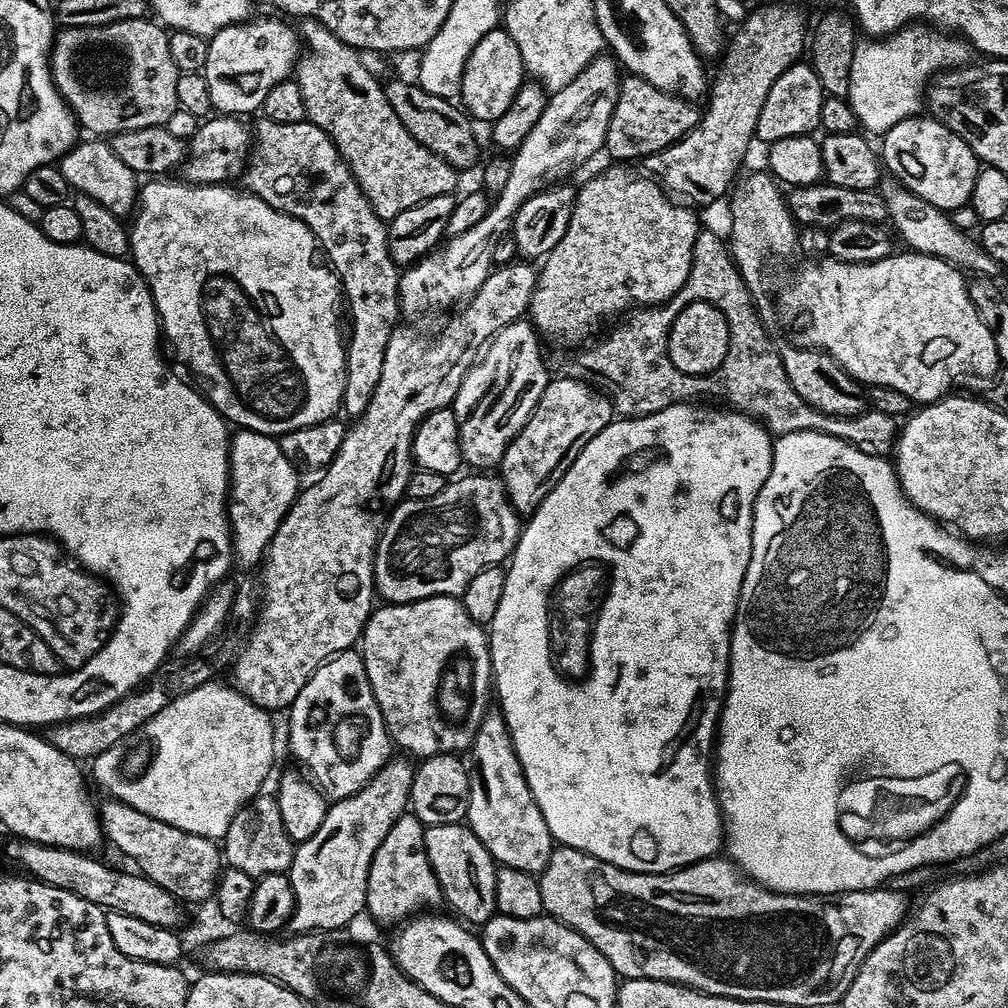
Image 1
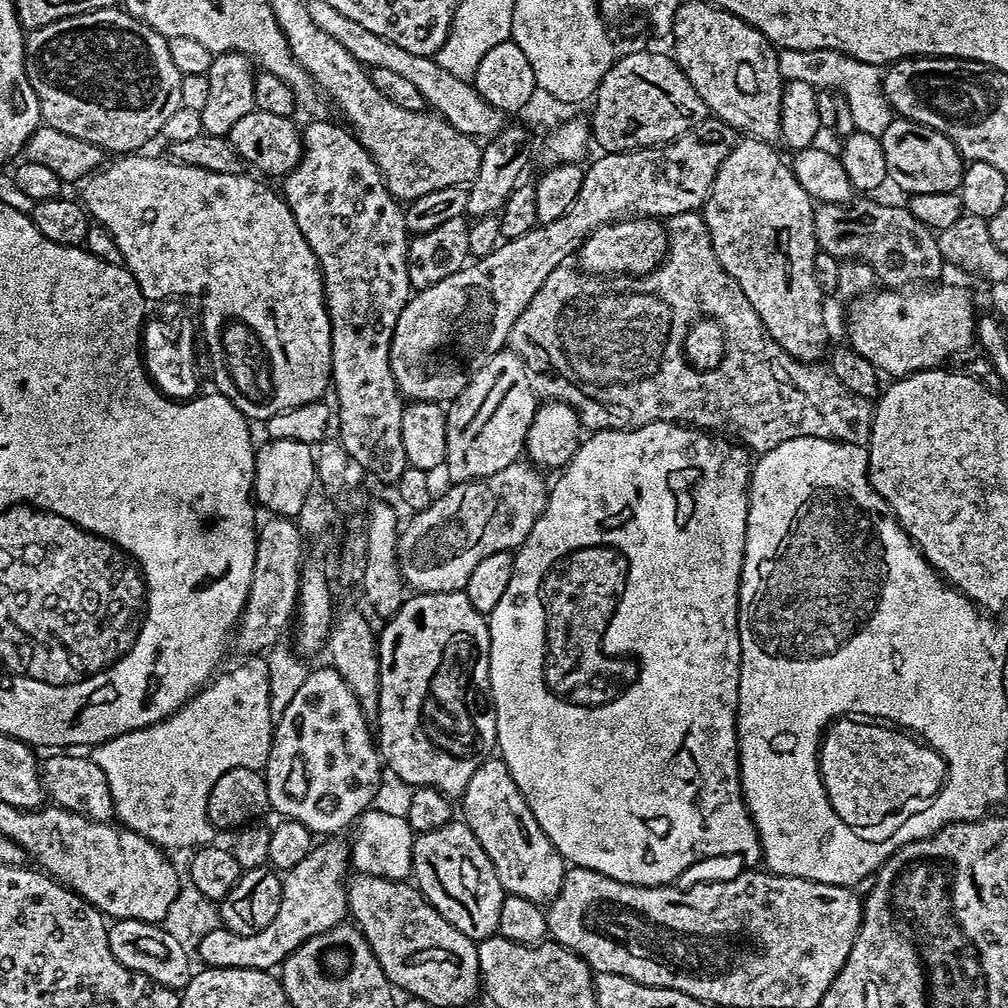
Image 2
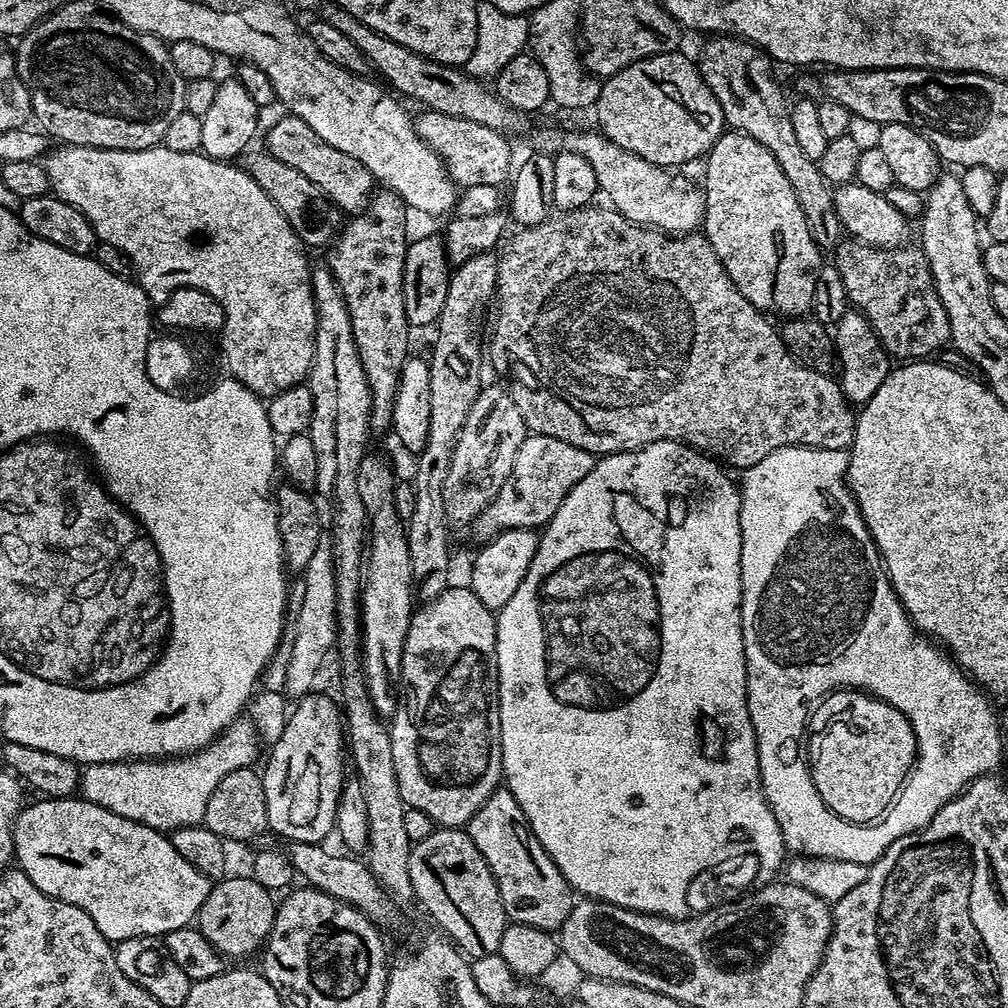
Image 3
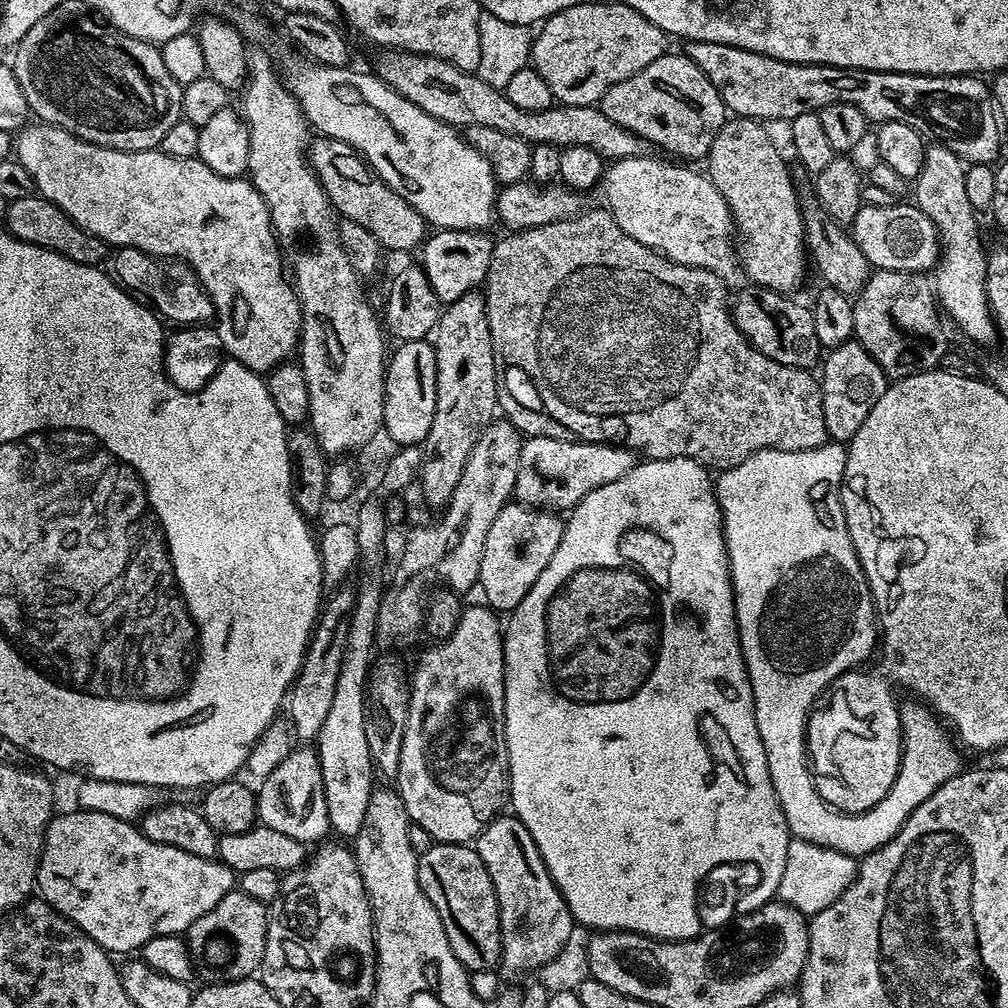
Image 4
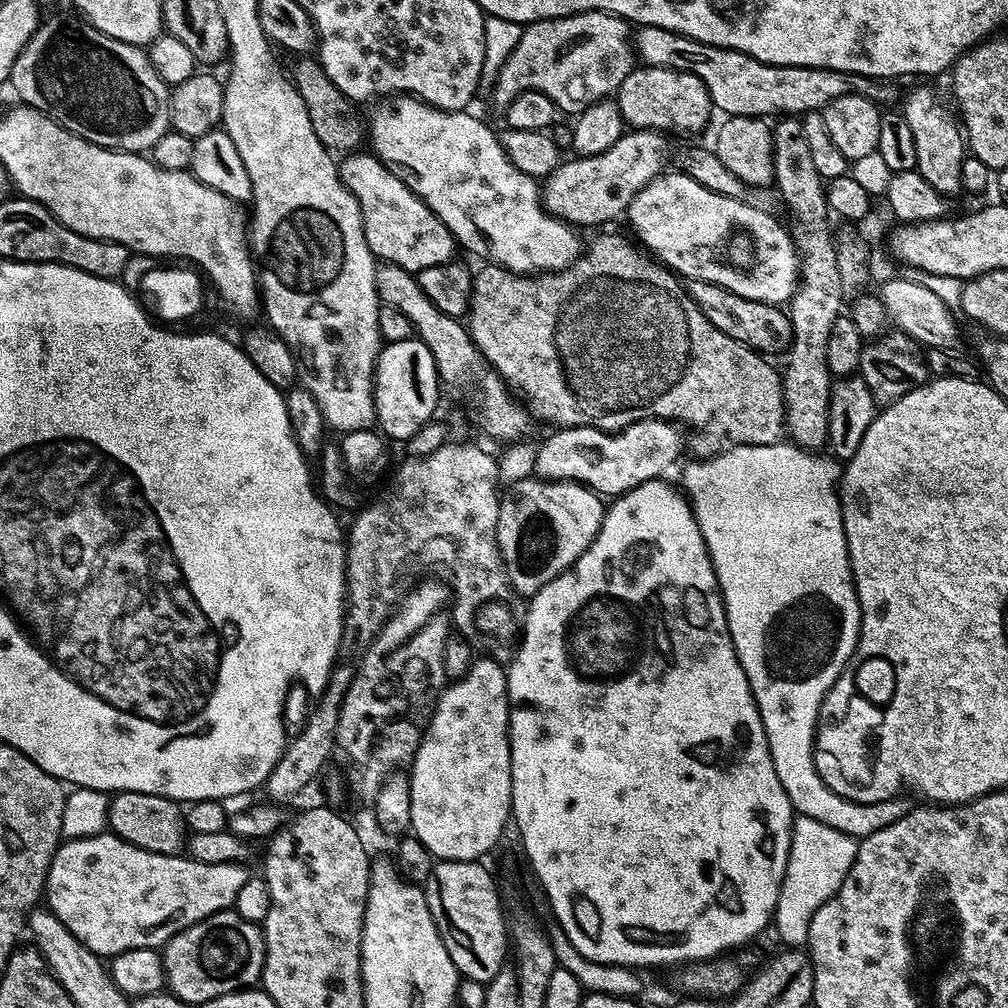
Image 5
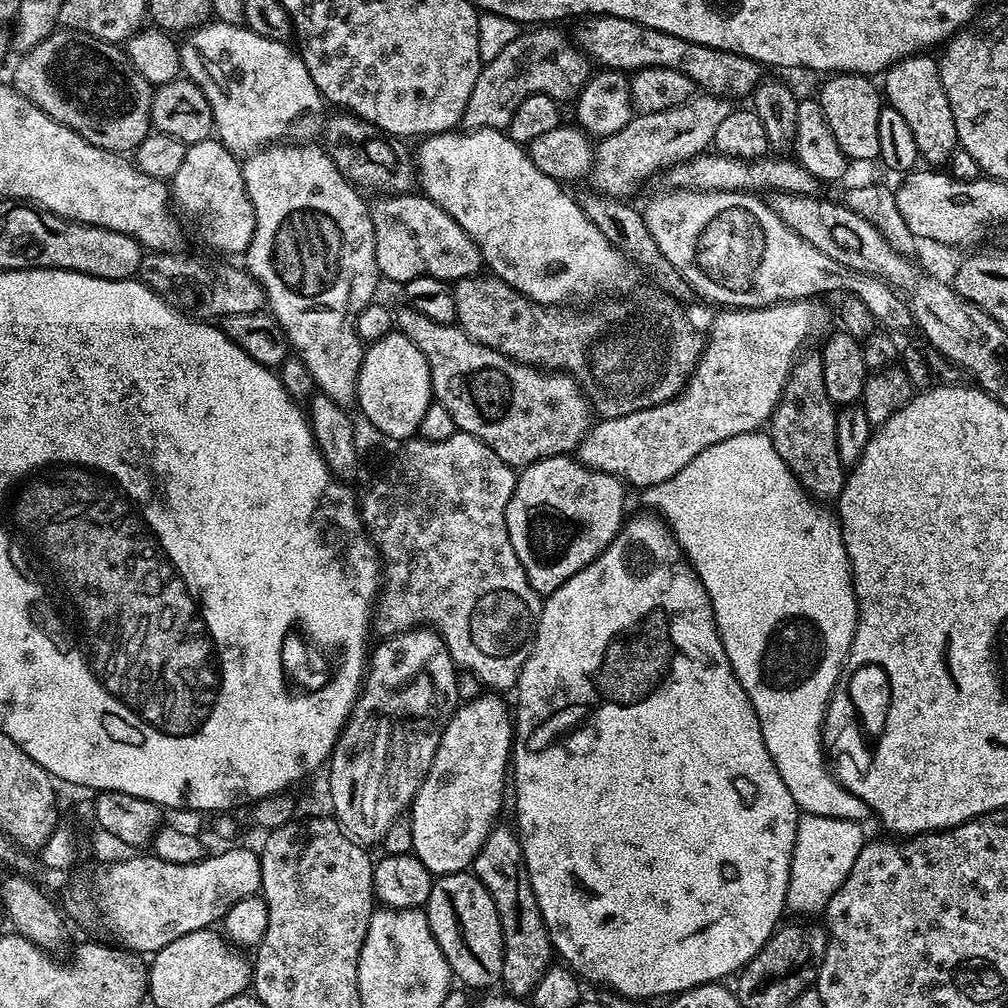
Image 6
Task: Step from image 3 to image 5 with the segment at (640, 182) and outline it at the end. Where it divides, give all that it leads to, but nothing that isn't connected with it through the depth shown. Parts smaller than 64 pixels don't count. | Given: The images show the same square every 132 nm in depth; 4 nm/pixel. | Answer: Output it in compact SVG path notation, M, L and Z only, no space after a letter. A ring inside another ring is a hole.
M668 170L638 190L630 202L626 220L632 223L632 228L636 231L635 239L661 265L667 266L681 277L717 284L747 300L777 306L791 301L796 282L800 279L800 259L796 256L796 243L792 240L791 231L785 225L783 228L776 216L754 210L754 206L746 206L746 202L714 194L714 190L698 186L698 182L694 182L694 178L684 172Z

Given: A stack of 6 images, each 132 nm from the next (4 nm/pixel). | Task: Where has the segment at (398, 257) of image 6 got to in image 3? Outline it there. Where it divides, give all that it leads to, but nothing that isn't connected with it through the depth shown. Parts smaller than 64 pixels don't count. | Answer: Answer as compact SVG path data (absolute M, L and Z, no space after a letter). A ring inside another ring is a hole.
M284 114L281 120L274 121L268 132L266 150L271 156L278 158L278 162L286 162L286 166L294 166L294 170L306 174L306 178L310 178L314 186L322 189L341 213L360 214L367 209L374 192L374 181L366 166L350 158L350 154L342 154L342 150L326 146L326 142L322 142L322 138L318 138L318 134L314 134L314 130L310 130L310 126L302 122L302 118Z

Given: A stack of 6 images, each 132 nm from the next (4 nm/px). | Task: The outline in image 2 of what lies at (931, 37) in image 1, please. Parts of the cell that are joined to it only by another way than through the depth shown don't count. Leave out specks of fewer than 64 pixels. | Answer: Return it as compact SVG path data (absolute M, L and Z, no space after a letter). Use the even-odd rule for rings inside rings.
M781 48L779 54L778 70L785 82L801 80L810 82L810 86L814 86L817 90L831 90L839 94L849 103L855 131L865 132L871 136L884 135L886 126L890 126L890 122L894 119L894 113L884 97L881 65L863 64L860 60L846 58L843 52L835 52L829 48L813 52Z

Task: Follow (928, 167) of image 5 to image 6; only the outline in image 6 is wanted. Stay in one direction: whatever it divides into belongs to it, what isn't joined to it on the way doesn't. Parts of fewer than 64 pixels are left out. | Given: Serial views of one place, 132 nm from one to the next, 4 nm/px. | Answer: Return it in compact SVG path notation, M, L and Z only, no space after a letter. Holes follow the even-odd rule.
M932 54L907 56L893 64L883 73L882 96L887 107L898 110L898 114L906 118L906 126L910 126L910 134L914 134L914 142L920 151L920 160L928 166L944 166L958 147L954 113L950 110L950 98L946 98L946 90L942 86L937 57L928 55Z

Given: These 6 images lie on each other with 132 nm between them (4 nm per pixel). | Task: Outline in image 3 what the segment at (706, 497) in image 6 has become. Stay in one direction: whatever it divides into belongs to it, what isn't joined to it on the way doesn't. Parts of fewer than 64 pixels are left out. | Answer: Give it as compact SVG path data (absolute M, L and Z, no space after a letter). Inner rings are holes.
M779 448L770 456L762 458L754 467L747 469L748 481L739 485L740 489L740 533L742 534L742 590L740 591L740 617L742 618L742 634L744 635L744 653L748 655L748 709L752 725L756 728L756 745L758 746L758 766L760 781L764 787L764 797L774 810L774 818L778 818L785 849L796 848L795 855L810 856L818 859L835 857L842 862L870 865L898 838L906 838L910 834L920 832L959 792L964 791L972 781L980 776L991 773L1000 756L1000 728L996 725L996 712L990 701L984 698L985 693L961 669L943 647L937 646L929 637L917 632L908 612L900 605L900 599L888 581L888 572L884 569L884 560L876 551L876 543L872 540L866 522L860 518L860 508L852 497L852 489L846 479L848 465L845 457L834 450L825 448ZM837 690L859 690L885 700L894 710L901 712L912 724L912 732L916 735L916 762L908 774L904 787L896 794L887 812L879 820L871 824L852 824L848 820L838 818L834 810L820 800L818 790L812 785L812 776L807 767L788 768L788 760L796 756L796 736L803 737L806 732L806 721L815 705L819 704L829 692Z

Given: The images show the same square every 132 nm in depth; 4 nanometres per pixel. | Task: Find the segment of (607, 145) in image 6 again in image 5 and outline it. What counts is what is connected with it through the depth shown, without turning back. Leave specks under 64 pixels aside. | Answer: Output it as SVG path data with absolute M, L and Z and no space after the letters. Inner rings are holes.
M638 128L625 131L624 135L610 146L610 150L602 150L602 154L593 156L576 156L572 160L565 159L548 176L542 180L542 203L552 216L557 216L566 224L577 229L592 228L595 224L608 224L625 215L630 202L654 177L665 171L664 159L668 156L668 144L665 133L651 128Z

